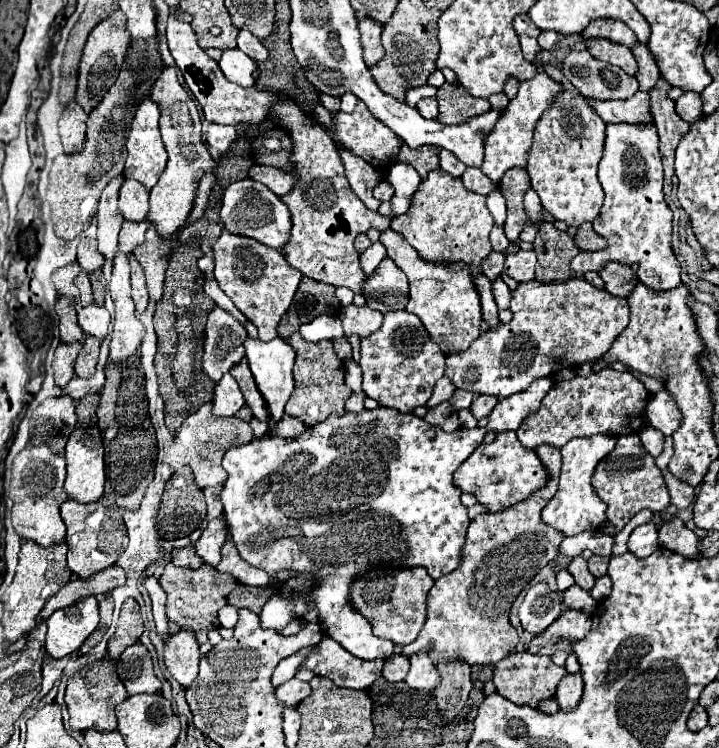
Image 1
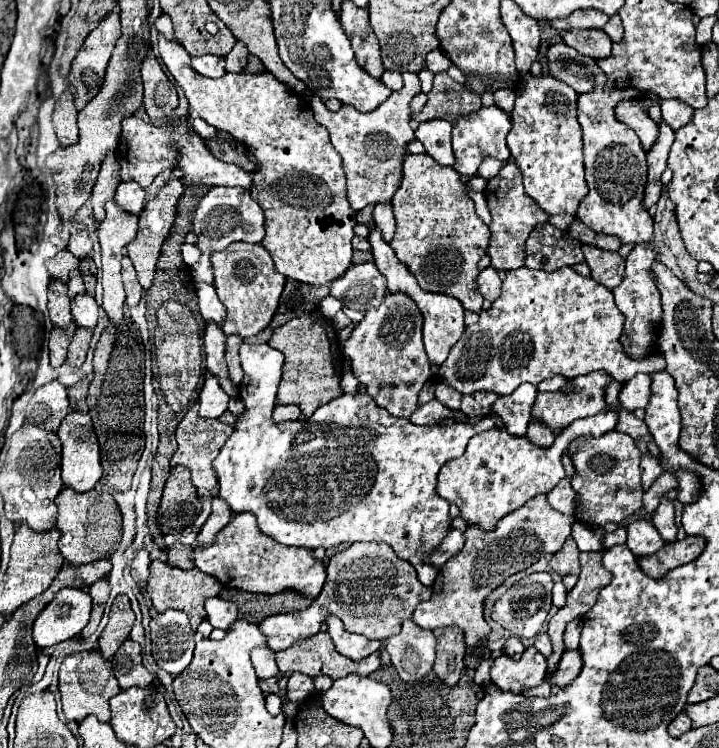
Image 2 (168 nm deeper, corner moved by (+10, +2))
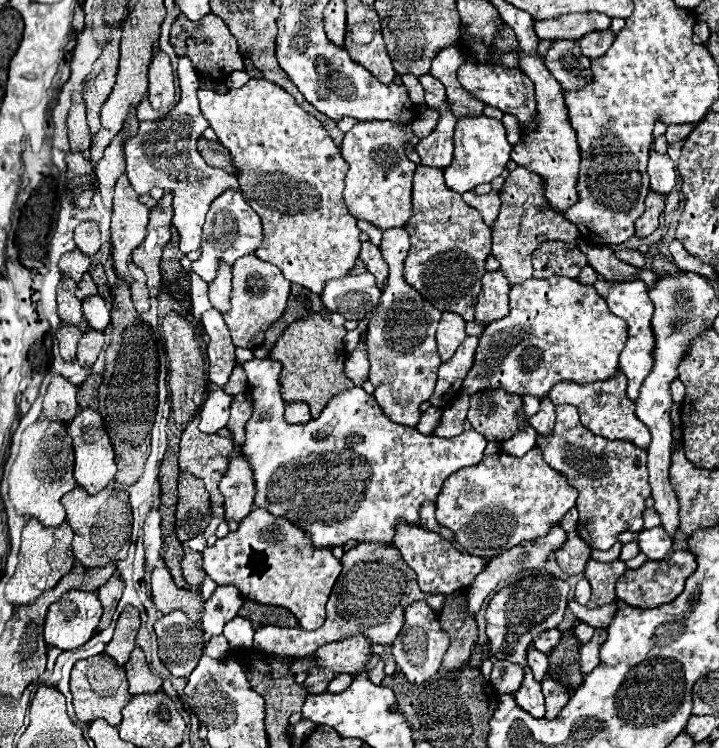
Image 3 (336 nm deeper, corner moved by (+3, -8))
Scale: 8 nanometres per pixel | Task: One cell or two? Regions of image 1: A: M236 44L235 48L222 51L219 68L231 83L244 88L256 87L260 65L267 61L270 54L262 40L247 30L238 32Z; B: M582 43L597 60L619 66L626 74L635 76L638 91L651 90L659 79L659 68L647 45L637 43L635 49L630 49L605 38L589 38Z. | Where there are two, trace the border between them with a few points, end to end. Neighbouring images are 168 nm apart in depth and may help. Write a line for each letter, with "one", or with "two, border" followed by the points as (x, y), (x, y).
A: two, border (235, 47), (253, 57), (260, 64)
B: two, border (632, 49), (631, 52), (637, 64), (635, 76)

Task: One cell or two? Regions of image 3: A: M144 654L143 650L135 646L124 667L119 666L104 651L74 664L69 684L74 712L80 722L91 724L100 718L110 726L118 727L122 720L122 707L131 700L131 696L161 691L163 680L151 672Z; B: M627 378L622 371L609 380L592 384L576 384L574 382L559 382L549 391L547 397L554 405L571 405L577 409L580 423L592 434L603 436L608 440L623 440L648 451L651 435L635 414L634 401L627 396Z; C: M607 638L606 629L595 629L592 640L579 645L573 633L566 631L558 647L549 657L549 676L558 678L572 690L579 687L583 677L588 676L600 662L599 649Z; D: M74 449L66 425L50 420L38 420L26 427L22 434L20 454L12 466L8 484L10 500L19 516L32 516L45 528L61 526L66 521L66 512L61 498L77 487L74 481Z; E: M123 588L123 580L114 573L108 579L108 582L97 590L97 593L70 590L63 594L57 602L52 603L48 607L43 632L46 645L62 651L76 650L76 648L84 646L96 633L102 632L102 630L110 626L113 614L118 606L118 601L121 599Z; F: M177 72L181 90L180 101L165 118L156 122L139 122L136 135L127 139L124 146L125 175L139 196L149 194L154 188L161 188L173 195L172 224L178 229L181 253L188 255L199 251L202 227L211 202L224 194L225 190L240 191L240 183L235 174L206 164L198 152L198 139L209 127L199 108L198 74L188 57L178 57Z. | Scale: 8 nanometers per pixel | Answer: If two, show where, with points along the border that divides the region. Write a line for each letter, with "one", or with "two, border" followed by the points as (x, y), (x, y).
A: two, border (124, 667), (128, 692), (131, 695)
B: one
C: two, border (579, 645), (577, 664), (579, 672), (583, 676)
D: one
E: two, border (97, 593), (97, 599), (102, 608), (96, 626), (97, 632)
F: one

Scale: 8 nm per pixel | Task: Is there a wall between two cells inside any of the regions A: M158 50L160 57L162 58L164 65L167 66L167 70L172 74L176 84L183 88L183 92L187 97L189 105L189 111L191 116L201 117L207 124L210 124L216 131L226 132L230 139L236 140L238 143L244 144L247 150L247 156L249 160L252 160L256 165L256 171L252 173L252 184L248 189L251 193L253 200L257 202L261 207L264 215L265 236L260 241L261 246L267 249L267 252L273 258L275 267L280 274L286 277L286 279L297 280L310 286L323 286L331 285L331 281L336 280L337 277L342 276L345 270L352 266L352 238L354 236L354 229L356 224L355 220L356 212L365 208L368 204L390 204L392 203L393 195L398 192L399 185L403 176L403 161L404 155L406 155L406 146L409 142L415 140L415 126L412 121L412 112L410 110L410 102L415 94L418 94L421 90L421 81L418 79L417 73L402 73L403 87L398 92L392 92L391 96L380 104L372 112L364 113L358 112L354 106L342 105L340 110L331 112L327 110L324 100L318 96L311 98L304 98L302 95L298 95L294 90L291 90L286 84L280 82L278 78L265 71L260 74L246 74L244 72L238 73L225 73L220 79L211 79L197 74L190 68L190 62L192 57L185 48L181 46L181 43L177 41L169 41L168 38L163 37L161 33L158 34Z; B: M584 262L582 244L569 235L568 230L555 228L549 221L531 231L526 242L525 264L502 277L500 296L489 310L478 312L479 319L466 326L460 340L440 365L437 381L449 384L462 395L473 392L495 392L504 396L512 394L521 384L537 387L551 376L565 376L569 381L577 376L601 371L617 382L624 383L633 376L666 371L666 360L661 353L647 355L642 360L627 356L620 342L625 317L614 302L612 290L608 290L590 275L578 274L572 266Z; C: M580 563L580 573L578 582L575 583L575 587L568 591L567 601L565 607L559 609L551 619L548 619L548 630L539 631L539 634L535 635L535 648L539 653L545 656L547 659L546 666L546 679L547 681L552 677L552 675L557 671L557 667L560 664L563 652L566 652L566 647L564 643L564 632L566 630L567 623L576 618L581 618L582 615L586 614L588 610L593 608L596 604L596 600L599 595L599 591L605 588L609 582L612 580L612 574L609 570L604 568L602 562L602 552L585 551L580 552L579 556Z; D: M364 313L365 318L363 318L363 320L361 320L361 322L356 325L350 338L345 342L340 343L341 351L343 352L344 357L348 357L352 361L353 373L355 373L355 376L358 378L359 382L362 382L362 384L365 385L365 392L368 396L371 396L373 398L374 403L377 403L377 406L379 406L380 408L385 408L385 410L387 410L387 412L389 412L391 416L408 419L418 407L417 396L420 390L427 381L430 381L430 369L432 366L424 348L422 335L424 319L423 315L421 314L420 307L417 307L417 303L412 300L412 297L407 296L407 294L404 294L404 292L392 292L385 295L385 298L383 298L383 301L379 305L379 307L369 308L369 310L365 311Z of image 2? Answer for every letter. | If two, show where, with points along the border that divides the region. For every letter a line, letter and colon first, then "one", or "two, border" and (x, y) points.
A: two, border (309, 98), (313, 116), (328, 131), (330, 143), (340, 156), (346, 200), (355, 212)
B: two, border (524, 266), (531, 269), (544, 269), (546, 271), (553, 271), (563, 265), (571, 267)
C: two, border (545, 631), (548, 633), (551, 642), (551, 652), (546, 658)
D: one

